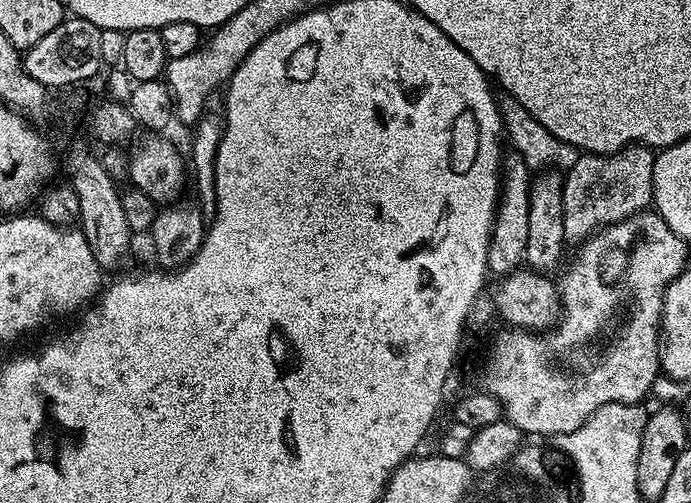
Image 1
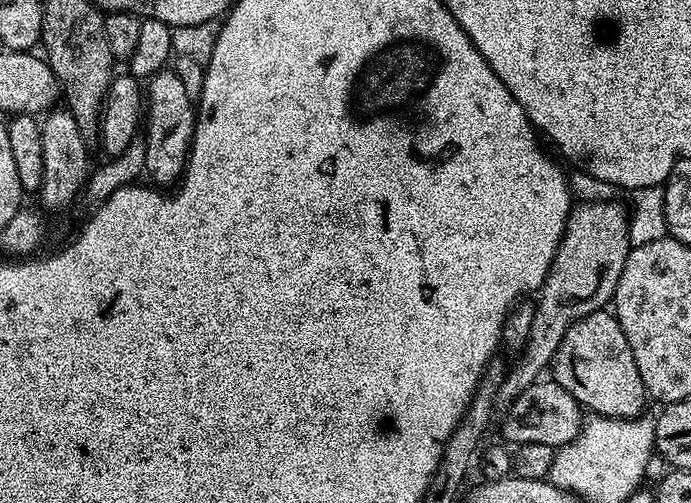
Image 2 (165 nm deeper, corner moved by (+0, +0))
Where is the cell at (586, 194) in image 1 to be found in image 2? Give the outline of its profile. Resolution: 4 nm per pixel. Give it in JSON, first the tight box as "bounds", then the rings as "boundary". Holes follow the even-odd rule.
{"bounds":[494,199,632,410],"boundary":[[[615,199],[580,202],[568,213],[560,245],[538,293],[540,301],[535,301],[532,309],[528,341],[518,356],[520,365],[505,375],[496,390],[494,404],[497,409],[507,410],[526,386],[536,383],[543,368],[544,371],[551,369],[558,346],[574,322],[607,309],[613,303],[622,266],[626,266],[632,248],[628,237],[630,212],[618,203]]]}

